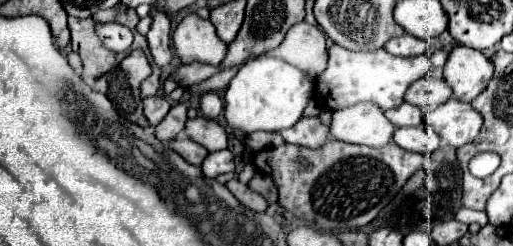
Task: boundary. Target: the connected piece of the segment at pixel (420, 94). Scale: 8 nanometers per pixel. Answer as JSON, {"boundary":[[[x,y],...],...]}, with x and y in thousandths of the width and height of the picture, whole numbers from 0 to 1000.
{"boundary":[[[830,305],[795,354],[788,402],[834,459],[846,451],[854,427],[869,419],[877,394],[881,362],[865,321],[846,321],[842,305]]]}

